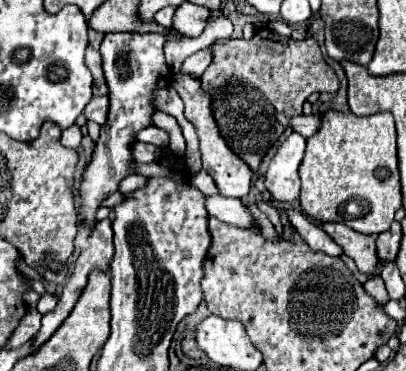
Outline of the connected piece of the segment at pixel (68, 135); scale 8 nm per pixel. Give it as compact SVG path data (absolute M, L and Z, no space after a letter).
M72 125L70 129L62 131L62 137L60 137L60 143L68 149L78 149L80 147L80 139L82 139L82 133L80 133L80 127Z

